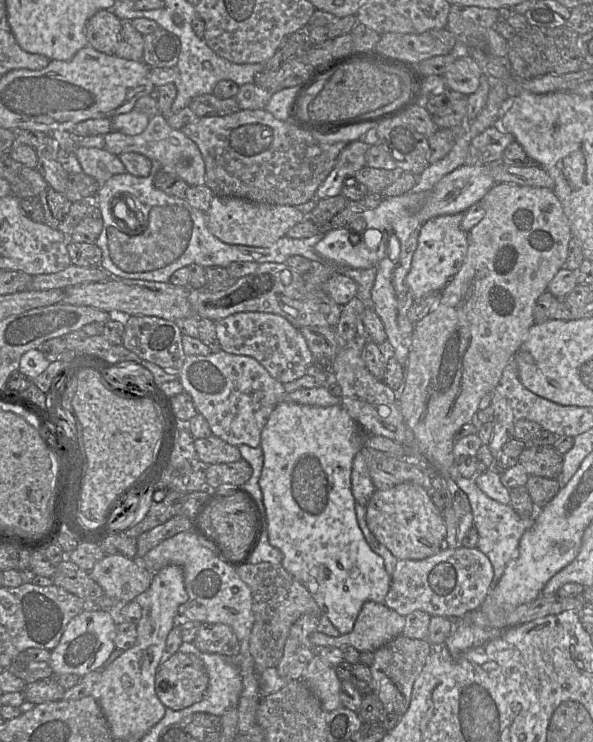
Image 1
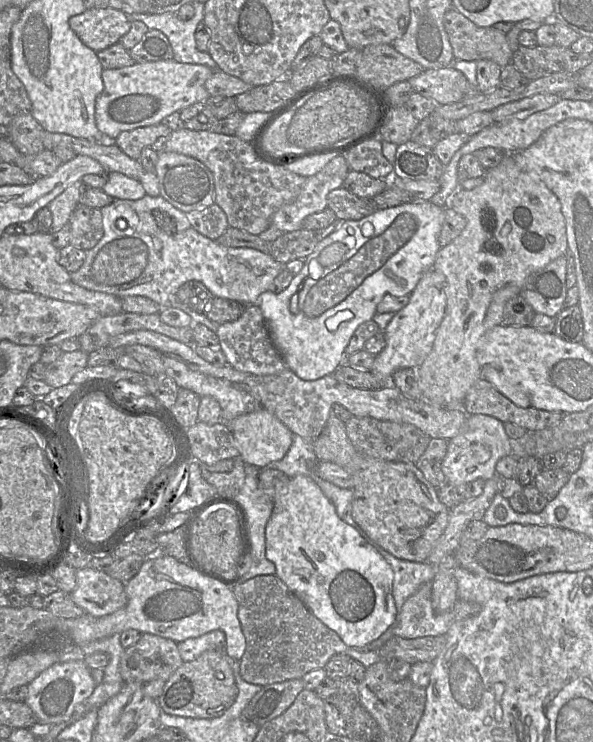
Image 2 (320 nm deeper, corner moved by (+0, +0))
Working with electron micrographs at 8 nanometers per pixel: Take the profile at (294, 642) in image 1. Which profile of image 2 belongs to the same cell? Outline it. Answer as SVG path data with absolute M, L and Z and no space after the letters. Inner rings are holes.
M300 678L263 686L241 713L241 720L263 726L285 712L304 689Z

